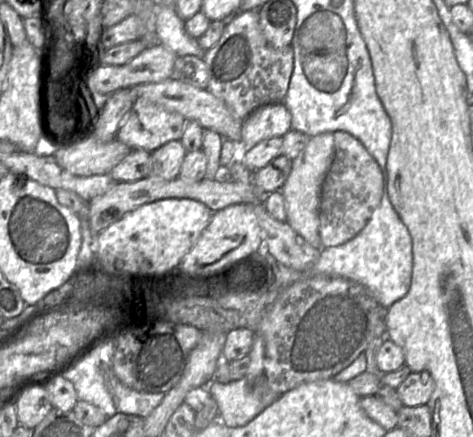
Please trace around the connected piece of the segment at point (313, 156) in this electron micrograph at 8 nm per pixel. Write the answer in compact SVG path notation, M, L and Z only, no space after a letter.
M324 132L310 137L305 148L292 160L292 169L281 193L285 200L287 223L311 246L322 249L319 235L319 205L322 184L334 155L334 134Z

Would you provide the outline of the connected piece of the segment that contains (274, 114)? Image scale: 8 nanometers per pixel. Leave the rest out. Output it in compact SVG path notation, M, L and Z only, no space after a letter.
M284 102L263 105L243 121L241 150L251 149L262 140L282 137L291 130L291 113Z

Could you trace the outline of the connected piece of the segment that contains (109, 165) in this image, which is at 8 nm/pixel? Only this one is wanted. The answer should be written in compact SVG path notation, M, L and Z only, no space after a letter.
M93 137L53 151L57 163L75 176L88 177L110 174L131 148L113 139L102 142Z

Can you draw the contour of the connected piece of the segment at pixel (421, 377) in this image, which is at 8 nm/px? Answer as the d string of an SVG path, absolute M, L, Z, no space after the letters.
M428 371L411 372L396 389L403 406L415 407L426 405L435 388L435 383Z

